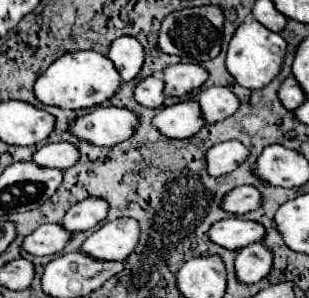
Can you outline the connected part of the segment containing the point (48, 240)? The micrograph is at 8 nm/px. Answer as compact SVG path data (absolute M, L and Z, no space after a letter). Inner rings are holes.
M44 224L38 230L34 230L24 240L24 250L34 256L46 256L56 254L64 250L64 246L72 240L72 232L66 230L62 224Z

